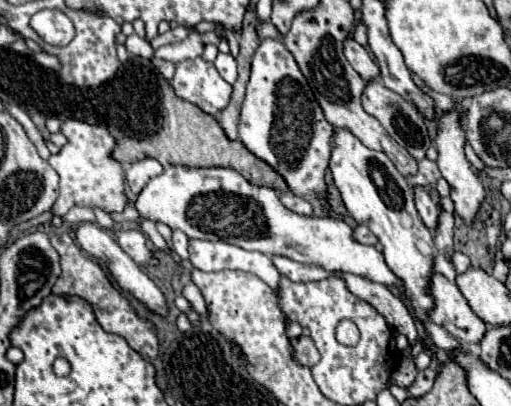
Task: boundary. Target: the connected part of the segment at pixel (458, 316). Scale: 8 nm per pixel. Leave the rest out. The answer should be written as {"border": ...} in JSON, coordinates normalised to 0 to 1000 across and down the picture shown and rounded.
{"border":[[[849,675],[849,700],[841,700],[841,709],[849,709],[853,744],[841,783],[900,842],[939,842],[947,833],[951,798],[924,768],[896,704],[865,675]]]}

